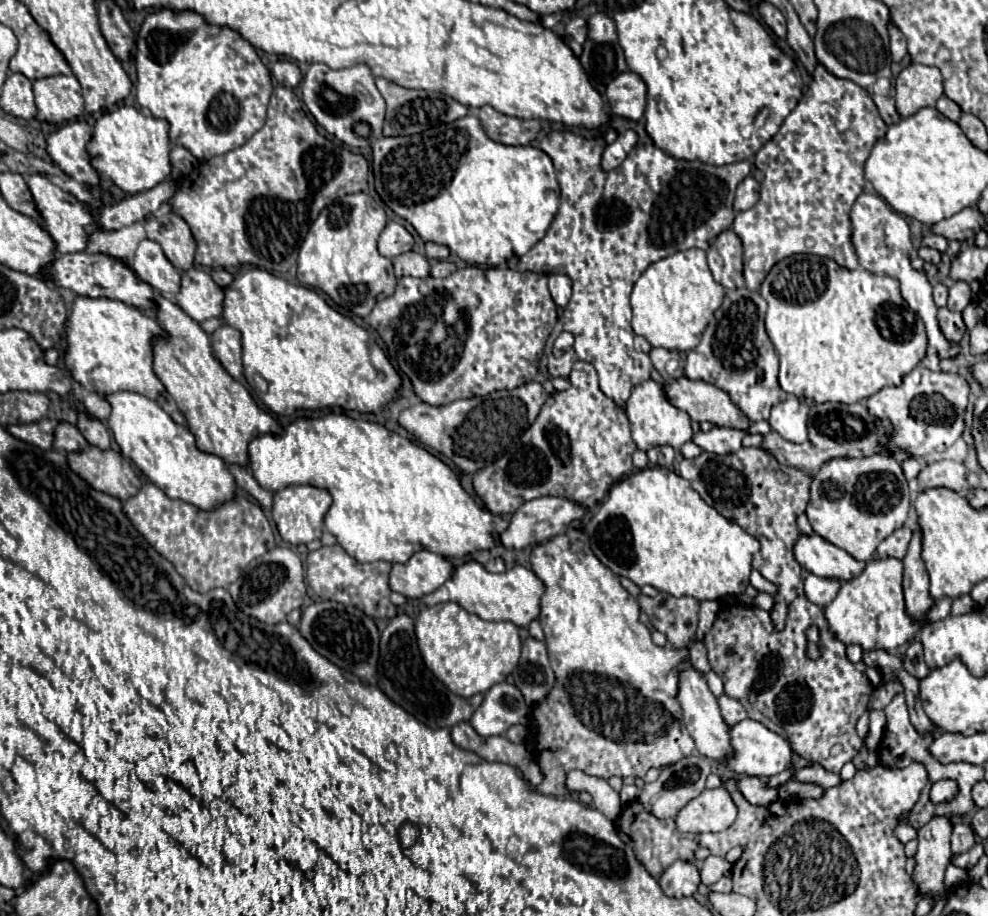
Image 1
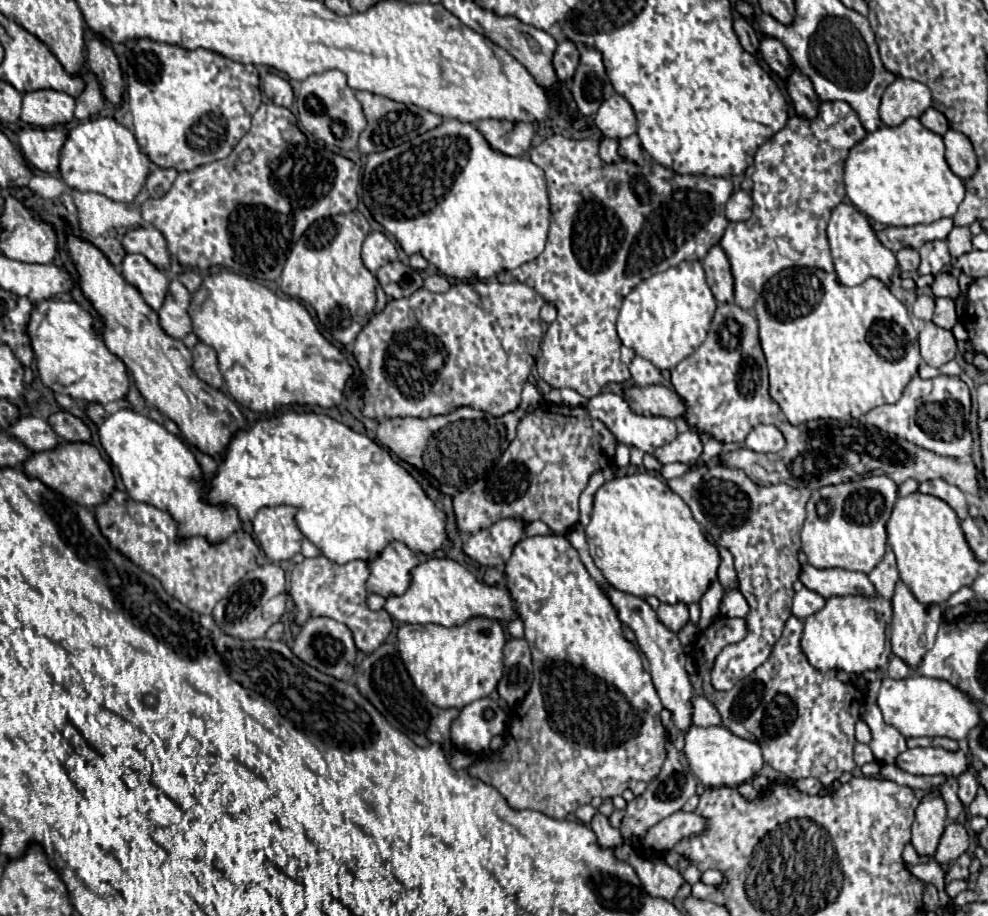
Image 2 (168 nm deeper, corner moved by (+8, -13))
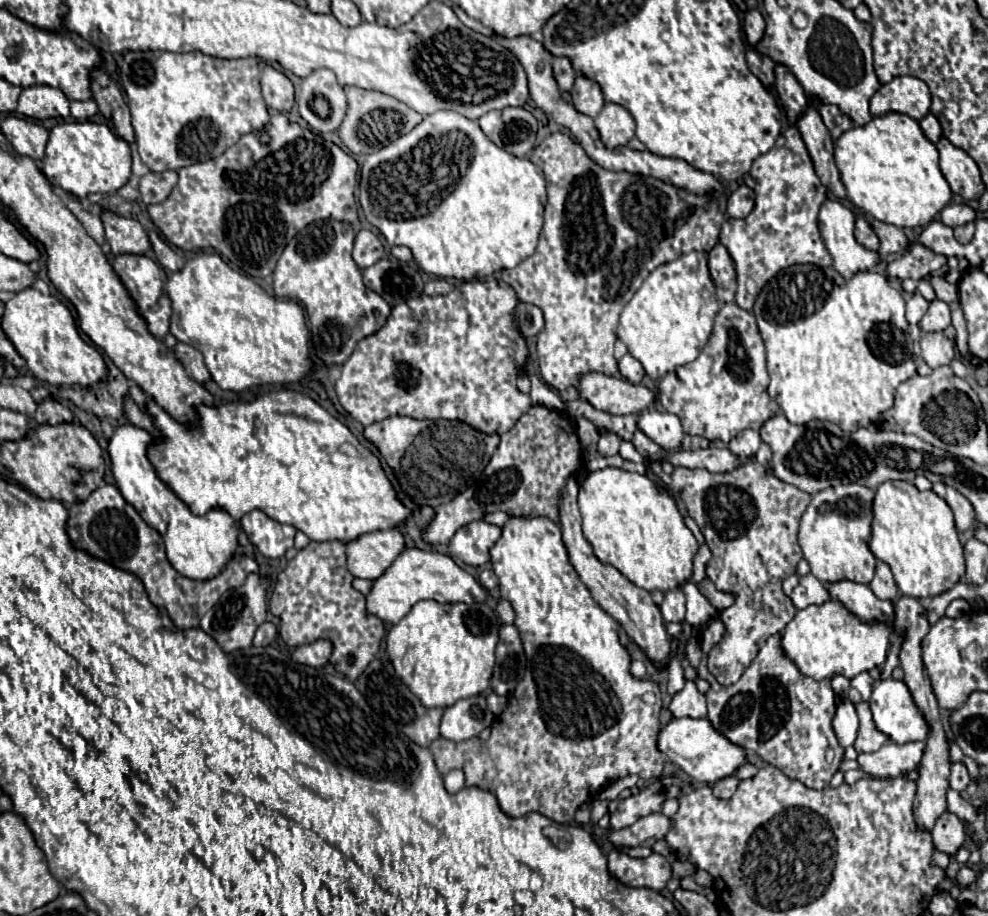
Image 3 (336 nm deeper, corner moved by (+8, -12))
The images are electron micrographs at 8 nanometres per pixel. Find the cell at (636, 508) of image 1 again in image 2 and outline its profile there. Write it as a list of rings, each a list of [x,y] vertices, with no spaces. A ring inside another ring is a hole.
[[[649,472],[605,482],[595,492],[585,536],[589,554],[605,580],[641,598],[657,596],[665,604],[699,602],[711,580],[717,578],[717,548],[703,538],[687,504],[665,480]]]

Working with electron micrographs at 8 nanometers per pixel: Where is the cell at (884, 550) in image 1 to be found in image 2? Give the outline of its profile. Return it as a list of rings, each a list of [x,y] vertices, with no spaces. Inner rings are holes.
[[[891,550],[885,552],[883,560],[869,574],[869,580],[873,582],[879,596],[885,596],[887,600],[893,596],[895,584],[899,580],[899,570],[897,570],[897,562],[895,562],[895,556],[893,556]]]

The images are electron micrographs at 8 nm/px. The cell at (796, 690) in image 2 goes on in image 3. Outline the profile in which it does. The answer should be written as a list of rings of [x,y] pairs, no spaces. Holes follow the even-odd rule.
[[[717,617],[701,631],[701,667],[699,677],[709,681],[707,719],[711,725],[735,745],[755,751],[765,763],[781,769],[791,779],[805,783],[811,789],[825,789],[839,771],[845,749],[839,745],[833,731],[833,717],[837,711],[837,695],[831,679],[811,679],[783,653],[781,633],[767,639],[757,659],[749,665],[745,675],[729,687],[719,685],[707,671],[707,655],[721,641],[725,633],[723,621]]]

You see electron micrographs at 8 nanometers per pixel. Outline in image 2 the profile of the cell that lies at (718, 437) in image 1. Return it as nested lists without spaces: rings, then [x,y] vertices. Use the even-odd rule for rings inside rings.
[[[687,430],[683,434],[679,434],[673,442],[657,448],[657,452],[653,452],[653,456],[661,462],[661,464],[669,464],[669,462],[683,462],[683,464],[693,464],[699,460],[703,450],[701,438],[697,432]]]

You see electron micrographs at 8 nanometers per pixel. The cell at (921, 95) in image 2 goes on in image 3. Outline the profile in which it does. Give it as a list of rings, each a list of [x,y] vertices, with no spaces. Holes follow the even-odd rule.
[[[895,77],[891,83],[871,97],[871,113],[905,113],[913,119],[923,119],[929,113],[931,93],[929,87],[917,77]]]

